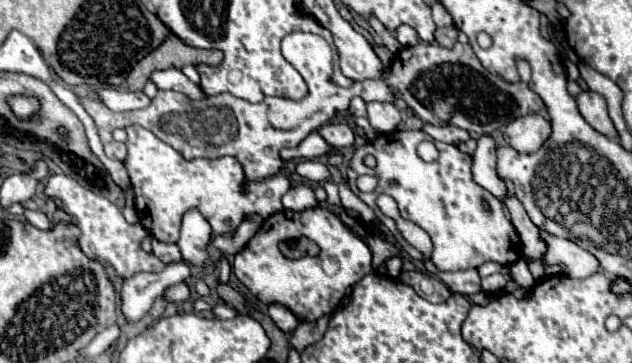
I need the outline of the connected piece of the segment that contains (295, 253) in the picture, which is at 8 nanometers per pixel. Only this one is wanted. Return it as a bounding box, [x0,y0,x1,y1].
[279,237,320,259]

